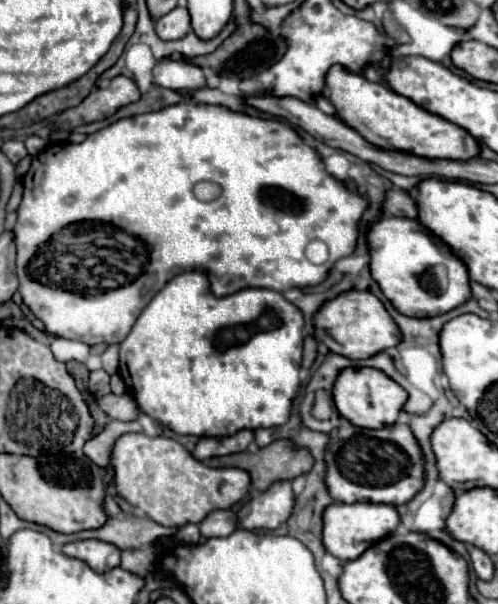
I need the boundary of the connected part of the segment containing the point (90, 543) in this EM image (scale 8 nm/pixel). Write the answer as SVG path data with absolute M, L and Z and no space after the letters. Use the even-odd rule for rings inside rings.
M87 539L87 541L77 541L77 543L67 543L61 549L69 557L77 557L85 561L93 571L109 571L119 565L119 555L117 547L111 543L101 543L99 539Z

